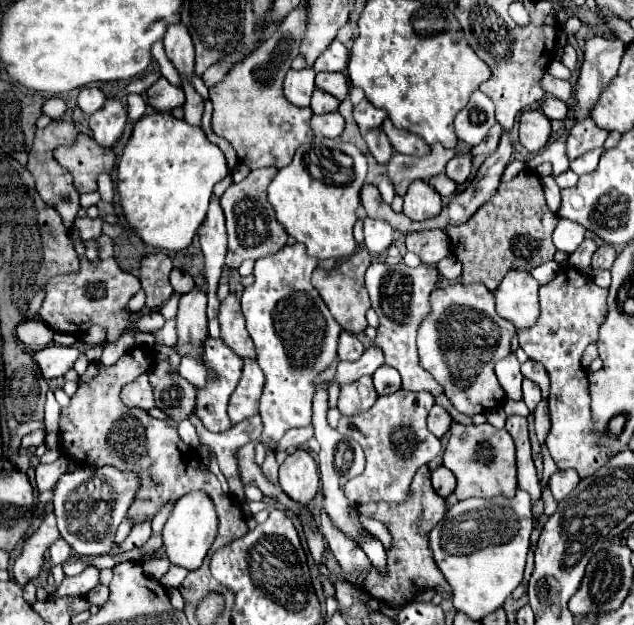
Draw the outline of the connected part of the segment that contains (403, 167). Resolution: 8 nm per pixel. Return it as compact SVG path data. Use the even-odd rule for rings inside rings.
M441 144L431 146L431 154L427 154L427 156L395 154L387 162L387 172L385 174L393 182L395 192L399 196L403 196L413 180L429 180L431 176L441 174L445 170L447 162L455 154L457 154L455 150L447 150Z

